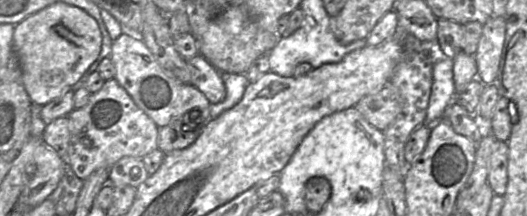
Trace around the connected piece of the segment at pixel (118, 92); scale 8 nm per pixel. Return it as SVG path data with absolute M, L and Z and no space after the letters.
M114 78L105 81L84 107L74 109L68 117L70 139L65 162L81 180L100 168L111 168L124 156L143 159L158 148L159 127Z

